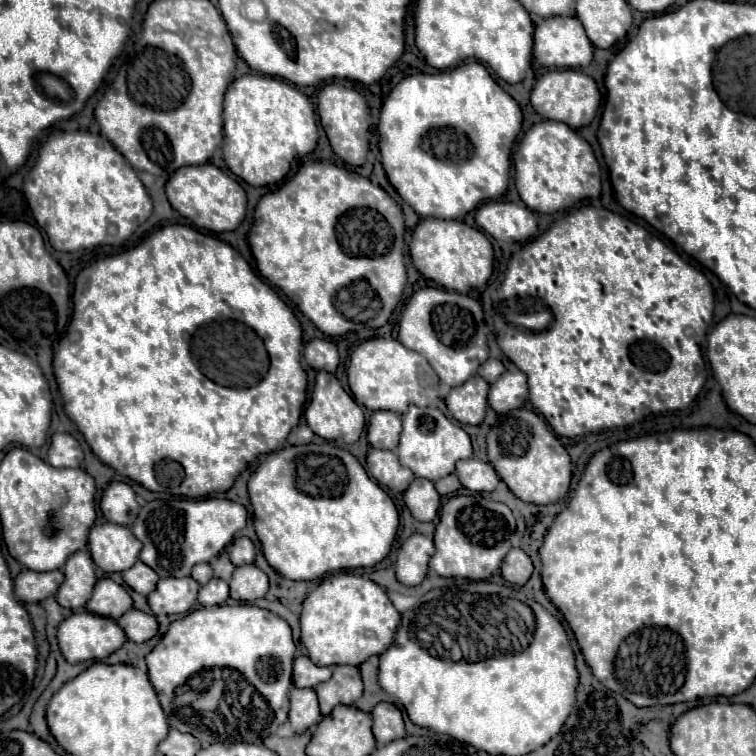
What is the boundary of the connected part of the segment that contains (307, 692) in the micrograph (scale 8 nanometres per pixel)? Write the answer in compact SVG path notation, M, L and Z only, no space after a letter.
M291 689L291 709L289 709L289 725L295 735L313 729L321 721L321 711L317 705L317 695L313 689Z

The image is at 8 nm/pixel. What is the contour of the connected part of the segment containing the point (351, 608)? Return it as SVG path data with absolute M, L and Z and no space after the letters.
M335 573L331 577L325 577L319 587L303 601L301 643L307 647L309 659L315 661L315 665L361 665L365 659L369 659L371 655L381 655L387 645L391 645L399 621L401 615L377 583L353 573Z

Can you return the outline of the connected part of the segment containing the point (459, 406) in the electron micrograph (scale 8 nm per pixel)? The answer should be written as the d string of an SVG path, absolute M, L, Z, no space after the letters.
M479 375L467 379L459 387L453 387L445 397L451 417L463 425L479 425L485 419L487 393L489 385Z

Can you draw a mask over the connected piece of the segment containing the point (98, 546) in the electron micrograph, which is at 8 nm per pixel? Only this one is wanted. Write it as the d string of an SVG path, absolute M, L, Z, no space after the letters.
M103 523L89 533L89 553L99 569L105 573L123 573L135 565L141 551L141 541L129 527Z

